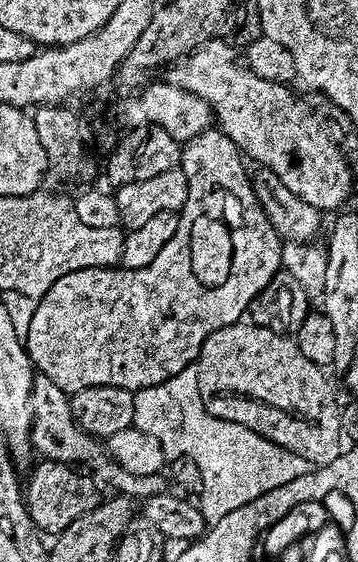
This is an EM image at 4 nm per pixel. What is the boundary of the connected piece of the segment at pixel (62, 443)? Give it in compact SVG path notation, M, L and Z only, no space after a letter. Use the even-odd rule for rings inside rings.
M40 373L34 375L30 392L30 412L32 416L30 442L39 455L42 453L43 459L63 464L82 464L78 462L87 462L90 466L97 464L100 450L102 454L99 439L87 434L74 419L66 391L56 388L56 384L48 380L48 376Z

